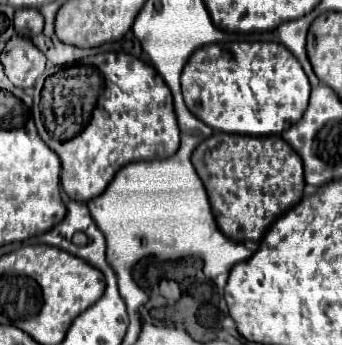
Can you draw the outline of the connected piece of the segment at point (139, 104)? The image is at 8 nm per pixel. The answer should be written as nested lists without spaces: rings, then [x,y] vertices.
[[[102,52],[82,58],[74,64],[52,66],[38,78],[34,90],[34,122],[38,134],[46,146],[58,154],[62,162],[60,184],[72,200],[88,202],[102,194],[124,164],[164,156],[170,158],[178,150],[180,130],[176,124],[172,94],[158,72],[154,72],[154,68],[140,58],[130,54]]]

